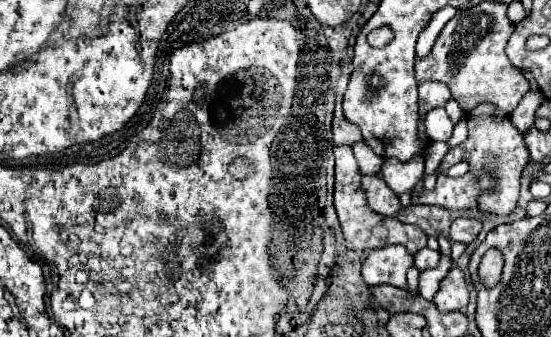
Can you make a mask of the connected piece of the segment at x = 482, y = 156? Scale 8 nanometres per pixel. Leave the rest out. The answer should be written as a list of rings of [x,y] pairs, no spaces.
[[[481,102],[477,104],[471,112],[467,112],[467,139],[463,144],[451,148],[447,152],[447,156],[441,160],[441,170],[449,170],[453,164],[461,162],[461,160],[469,160],[471,170],[481,174],[483,168],[487,166],[489,170],[493,170],[497,174],[497,188],[493,194],[485,194],[481,196],[479,202],[479,210],[485,218],[497,218],[497,216],[509,216],[515,206],[517,206],[517,198],[519,198],[519,182],[521,182],[521,172],[527,166],[525,162],[525,140],[523,134],[511,124],[509,116],[503,114],[497,106],[489,104],[489,102]]]

